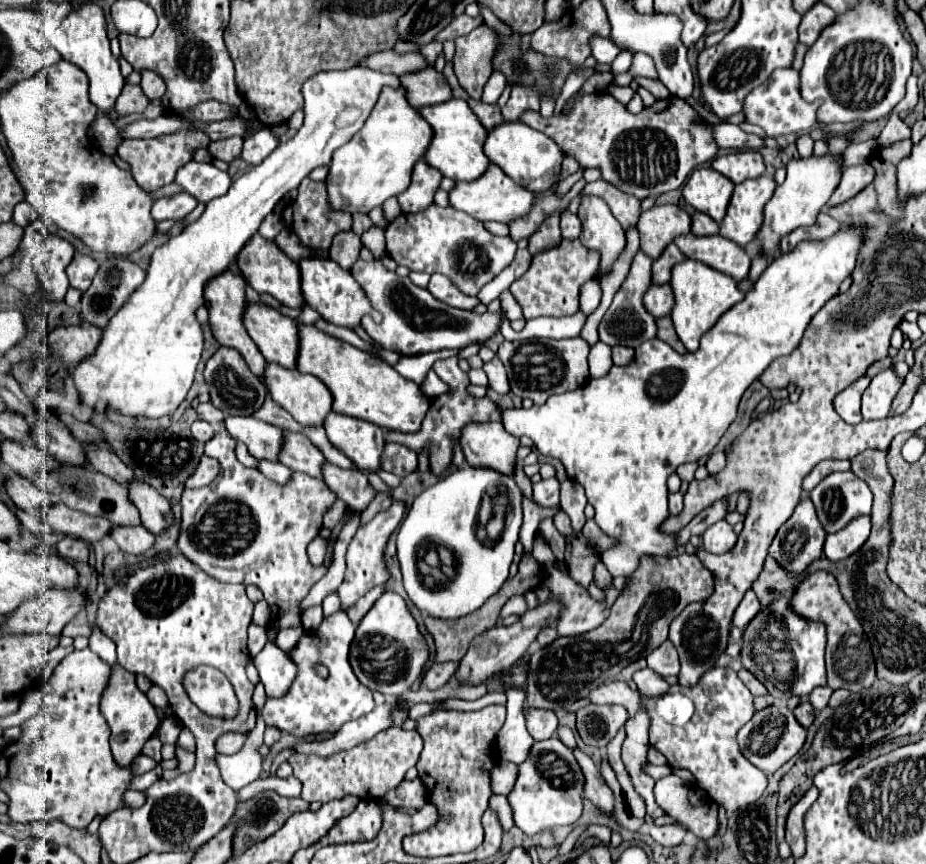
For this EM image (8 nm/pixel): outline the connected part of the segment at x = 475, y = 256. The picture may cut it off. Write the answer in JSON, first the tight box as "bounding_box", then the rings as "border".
{"bounding_box":[385,204,517,296],"border":[[[431,204],[425,212],[397,216],[391,224],[387,224],[385,238],[387,254],[399,266],[427,274],[447,274],[459,290],[469,296],[477,296],[483,284],[509,266],[517,250],[517,242],[511,236],[493,236],[479,220],[473,220],[473,216],[453,208],[441,208],[437,204]]]}

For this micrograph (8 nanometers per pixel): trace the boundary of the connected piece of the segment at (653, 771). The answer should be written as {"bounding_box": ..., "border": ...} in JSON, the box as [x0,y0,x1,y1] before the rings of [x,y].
{"bounding_box":[643,762,671,780],"border":[[[649,762],[643,764],[643,770],[645,770],[645,774],[653,776],[655,780],[661,780],[663,776],[669,776],[669,774],[671,774],[671,768],[669,768],[669,766],[653,766],[653,764],[649,764]]]}

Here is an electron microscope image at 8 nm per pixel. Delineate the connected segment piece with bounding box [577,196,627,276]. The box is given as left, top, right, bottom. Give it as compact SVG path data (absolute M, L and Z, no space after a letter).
M581 196L577 216L583 224L579 240L587 248L601 252L603 262L597 276L603 276L625 250L625 232L621 224L617 224L617 218L611 214L607 202L599 196Z

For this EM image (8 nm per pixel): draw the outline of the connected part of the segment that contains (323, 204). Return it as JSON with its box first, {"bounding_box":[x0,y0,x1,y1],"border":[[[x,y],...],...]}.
{"bounding_box":[287,178,351,250],"border":[[[305,178],[299,186],[299,196],[289,206],[289,216],[287,216],[287,226],[301,238],[301,242],[307,248],[317,248],[317,250],[327,250],[331,246],[331,240],[339,232],[349,232],[351,230],[351,216],[349,212],[329,212],[327,204],[327,192],[325,192],[325,182],[313,182]]]}

